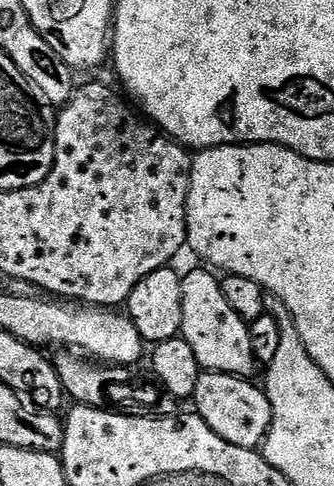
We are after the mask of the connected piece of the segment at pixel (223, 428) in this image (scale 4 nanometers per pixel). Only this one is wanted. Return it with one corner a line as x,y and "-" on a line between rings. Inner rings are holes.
216,370
201,373
194,395
194,410
202,420
206,420
210,429
222,436
222,440
238,448
256,450
272,427
272,409
263,389
257,383
255,386
240,377
236,374
219,374

